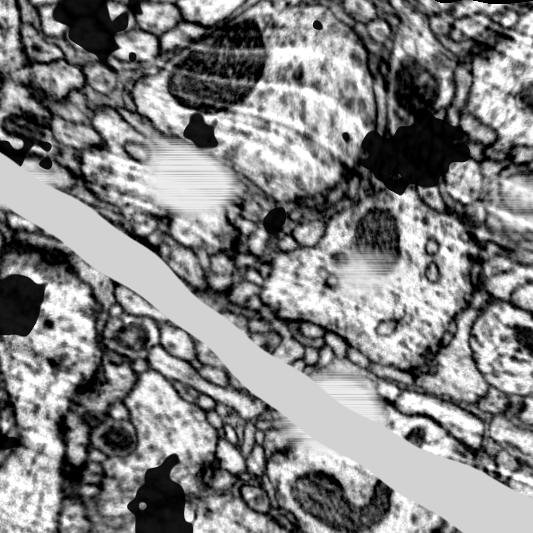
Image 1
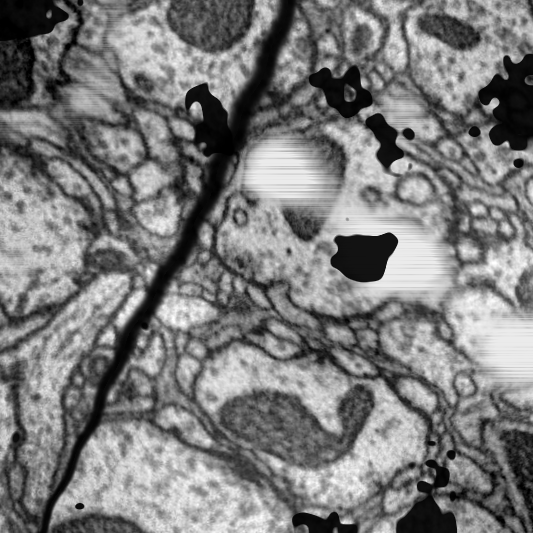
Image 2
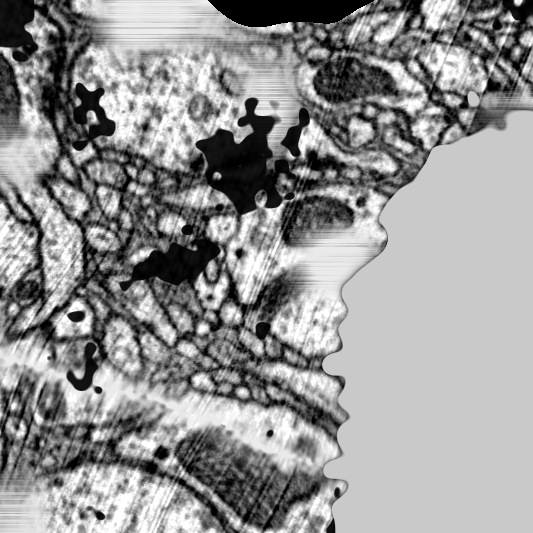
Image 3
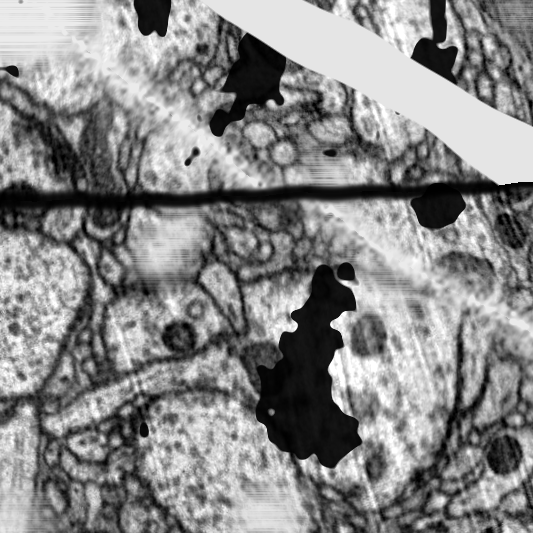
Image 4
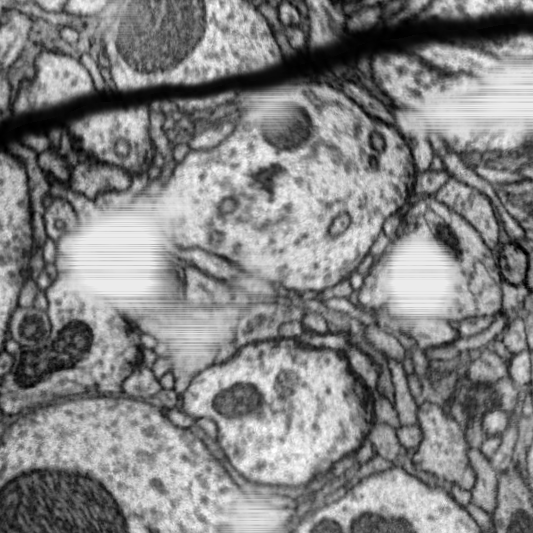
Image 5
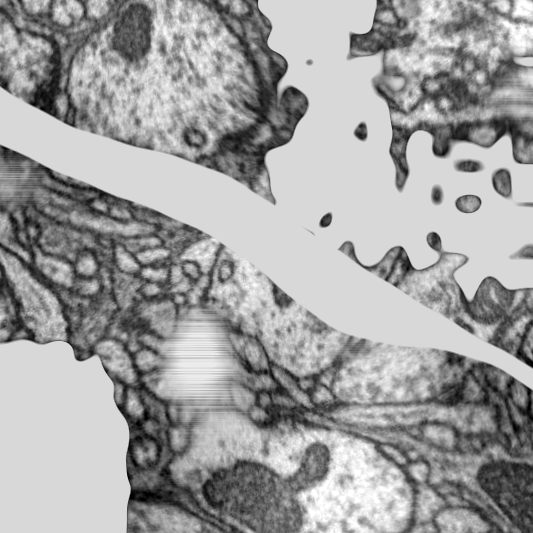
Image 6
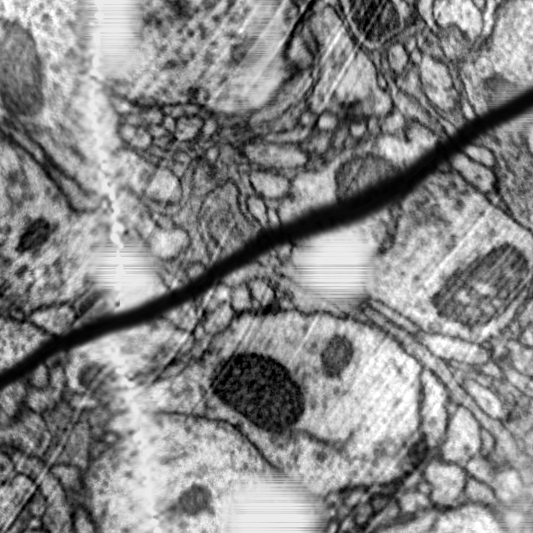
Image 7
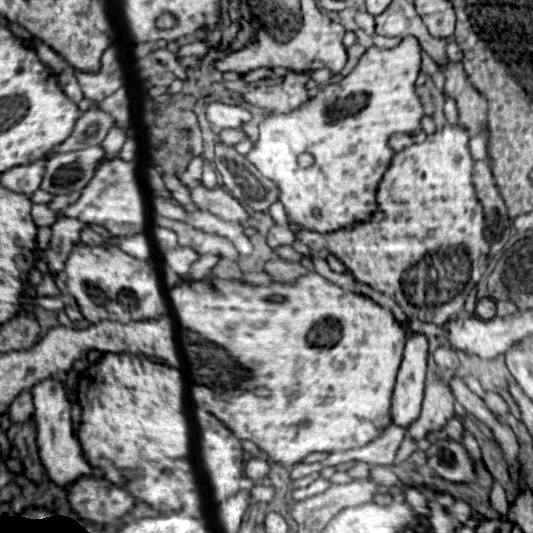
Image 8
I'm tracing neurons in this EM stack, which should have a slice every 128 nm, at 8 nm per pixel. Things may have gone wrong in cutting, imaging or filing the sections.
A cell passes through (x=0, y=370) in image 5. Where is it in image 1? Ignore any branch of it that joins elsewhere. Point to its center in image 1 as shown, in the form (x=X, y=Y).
(x=90, y=474)

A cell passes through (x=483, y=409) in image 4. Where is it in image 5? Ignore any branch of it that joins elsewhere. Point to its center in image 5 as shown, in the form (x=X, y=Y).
(x=442, y=450)

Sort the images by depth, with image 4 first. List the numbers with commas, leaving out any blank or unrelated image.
4, 8, 7, 3, 6, 2, 1, 5

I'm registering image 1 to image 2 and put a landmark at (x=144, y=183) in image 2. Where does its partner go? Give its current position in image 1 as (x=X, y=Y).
(x=169, y=217)

